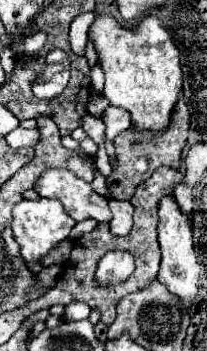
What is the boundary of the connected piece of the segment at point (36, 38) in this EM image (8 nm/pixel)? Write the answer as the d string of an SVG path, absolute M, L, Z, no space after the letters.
M36 32L30 38L26 38L22 50L26 50L26 54L30 56L36 56L44 44L46 44L46 32Z

